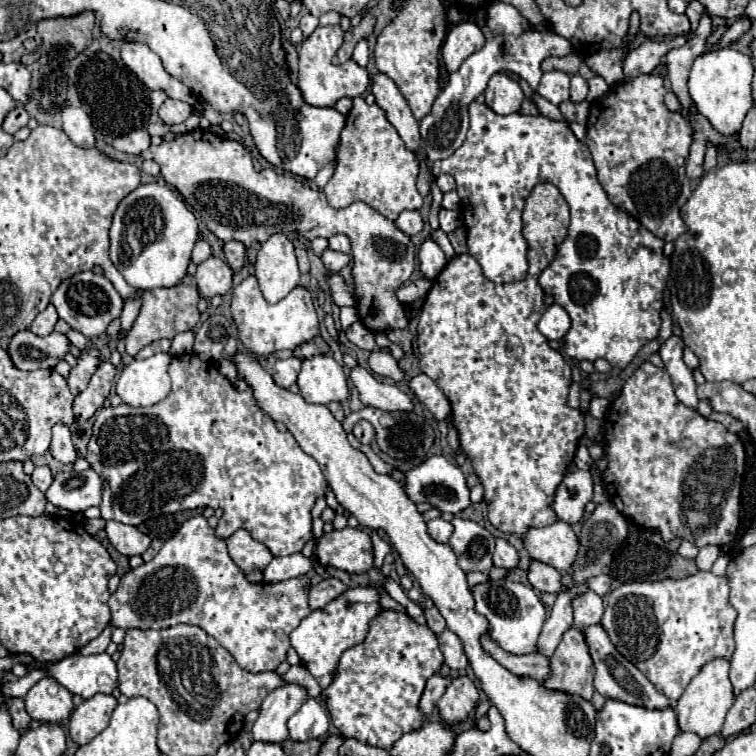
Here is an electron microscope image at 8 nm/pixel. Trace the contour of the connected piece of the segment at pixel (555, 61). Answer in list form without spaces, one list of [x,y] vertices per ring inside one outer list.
[[[565,55],[565,57],[547,57],[543,61],[543,71],[549,69],[559,69],[559,71],[567,71],[569,75],[575,75],[579,71],[581,65],[581,57],[579,55]]]

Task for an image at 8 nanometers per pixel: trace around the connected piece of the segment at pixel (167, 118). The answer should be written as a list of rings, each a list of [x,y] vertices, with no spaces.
[[[167,99],[159,107],[159,117],[165,123],[183,123],[189,115],[191,115],[191,107],[183,101],[177,101],[177,99]]]

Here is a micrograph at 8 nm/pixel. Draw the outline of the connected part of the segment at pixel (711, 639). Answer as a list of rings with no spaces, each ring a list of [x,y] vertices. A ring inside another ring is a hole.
[[[711,571],[657,583],[625,583],[607,595],[605,615],[601,619],[615,649],[673,705],[707,661],[715,657],[731,659],[735,649],[733,623],[735,609],[729,603],[727,579]]]

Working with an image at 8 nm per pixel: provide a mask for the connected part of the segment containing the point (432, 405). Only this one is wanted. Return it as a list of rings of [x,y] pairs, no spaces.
[[[419,373],[415,375],[407,387],[413,391],[413,395],[417,397],[417,401],[421,401],[437,421],[443,421],[447,419],[451,407],[449,407],[449,401],[447,397],[443,395],[443,391],[435,385],[433,379],[429,379],[425,373]]]

